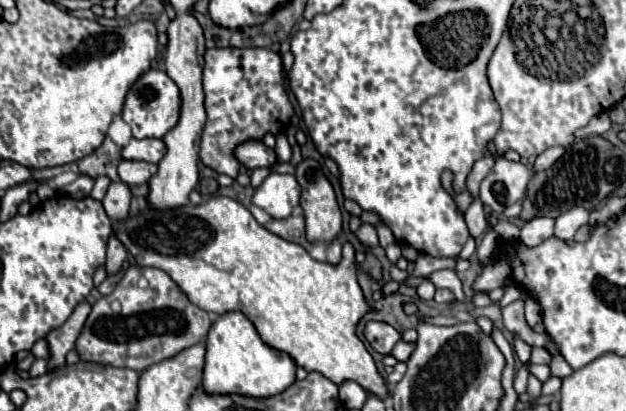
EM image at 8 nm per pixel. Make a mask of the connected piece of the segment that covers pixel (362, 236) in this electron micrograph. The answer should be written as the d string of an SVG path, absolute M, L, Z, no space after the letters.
M361 224L361 228L357 230L357 238L367 244L367 246L373 246L373 242L377 242L377 230L373 224Z

